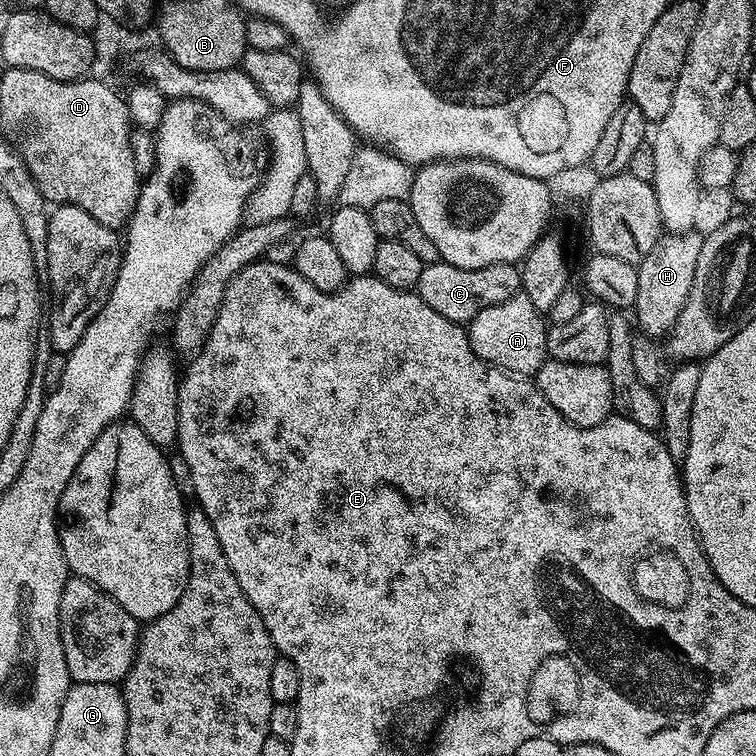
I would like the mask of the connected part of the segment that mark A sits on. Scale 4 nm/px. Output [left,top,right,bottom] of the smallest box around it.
[466,290,548,377]

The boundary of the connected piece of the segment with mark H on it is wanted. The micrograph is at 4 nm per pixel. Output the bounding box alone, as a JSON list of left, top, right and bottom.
[634,230,704,337]

